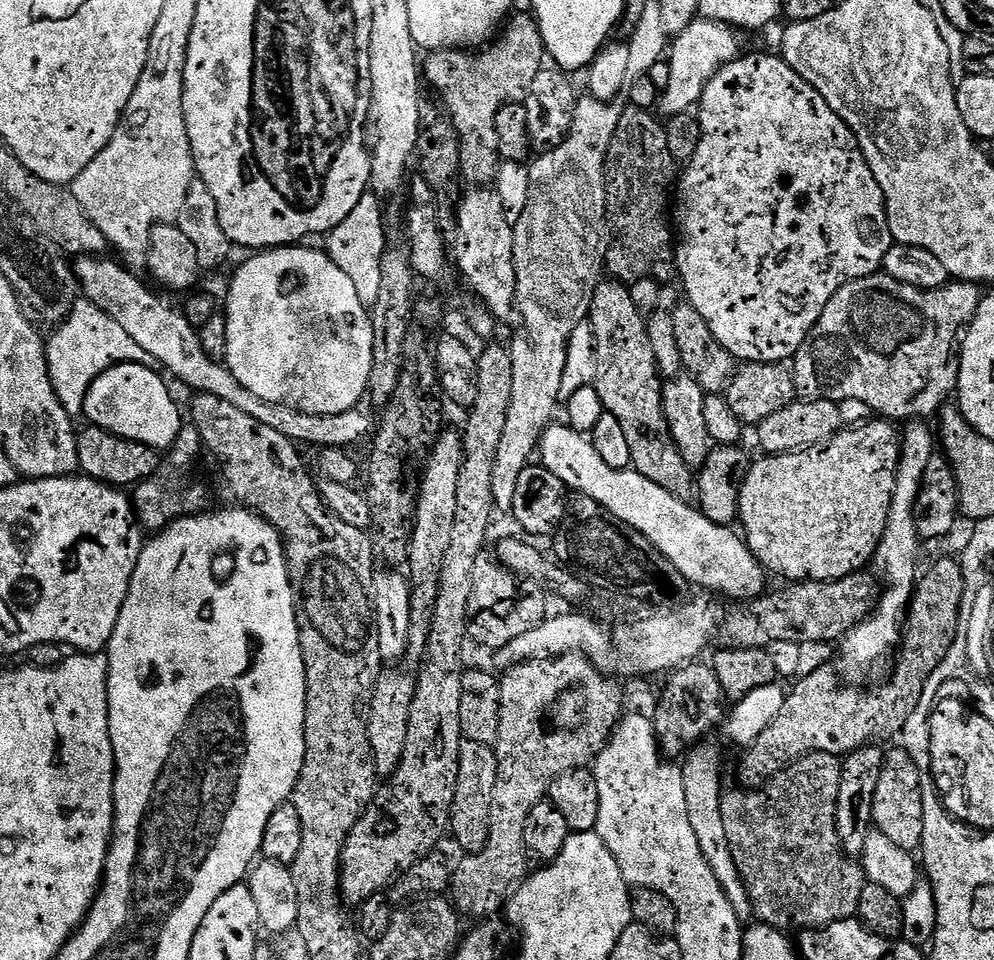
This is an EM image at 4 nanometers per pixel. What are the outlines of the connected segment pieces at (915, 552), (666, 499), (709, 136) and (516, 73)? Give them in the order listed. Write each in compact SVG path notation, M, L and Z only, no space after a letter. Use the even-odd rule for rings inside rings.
M922 420L909 421L901 433L900 458L896 468L895 490L891 498L890 514L887 515L886 530L883 532L874 557L874 566L876 564L879 570L877 573L883 582L883 590L877 601L876 611L856 628L850 629L839 645L841 646L839 667L842 672L842 667L844 667L843 675L852 682L860 682L856 680L874 671L876 664L882 663L888 655L889 657L893 655L894 649L902 639L902 629L906 619L906 616L901 614L900 608L907 612L919 581L918 566L922 540L916 528L916 504L928 461L936 452L933 431L930 432L925 424L927 423Z
M589 437L584 439L584 460L572 458L570 462L570 480L564 484L567 489L594 498L604 511L611 513L619 521L643 534L648 542L664 555L684 575L693 586L720 592L737 601L753 600L765 591L767 571L757 557L748 548L747 541L739 534L734 534L731 527L718 525L705 516L695 505L684 504L670 494L668 490L648 480L644 488L639 488L640 473L633 469L612 469L600 454ZM640 504L644 508L656 508L656 514L648 520L644 512L640 512Z
M744 54L739 60L722 66L722 70L718 70L718 74L710 78L702 94L698 105L698 119L701 138L687 161L688 169L685 172L683 169L674 192L674 228L678 233L674 265L680 271L679 283L682 285L683 295L687 303L692 304L694 310L705 319L714 338L736 362L779 364L791 361L802 342L806 342L806 338L812 333L822 310L826 310L826 302L834 298L836 291L852 280L877 275L883 269L886 254L894 243L888 225L888 211L884 208L884 195L862 154L856 135L849 130L846 122L842 122L842 118L838 118L838 114L834 114L834 110L830 110L822 94L818 94L814 86L807 84L784 61L783 55Z
M515 16L503 25L502 31L491 43L479 50L428 52L422 60L422 76L427 87L429 84L440 95L439 103L460 135L463 179L473 180L471 183L476 186L491 185L502 163L498 134L494 130L498 110L507 104L521 103L528 94L530 82L538 78L546 64L542 34L535 16Z

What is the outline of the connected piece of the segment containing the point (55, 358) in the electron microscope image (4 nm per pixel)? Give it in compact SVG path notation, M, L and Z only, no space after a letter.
M77 299L68 316L58 324L57 331L46 340L48 354L48 373L54 386L54 394L58 394L58 402L68 411L69 416L76 418L83 413L84 399L90 386L108 368L115 364L145 364L147 368L156 368L157 362L114 318L110 318L98 306L89 301Z

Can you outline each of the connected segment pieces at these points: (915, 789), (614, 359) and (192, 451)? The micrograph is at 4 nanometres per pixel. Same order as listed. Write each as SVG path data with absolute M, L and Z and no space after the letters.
M901 746L888 748L884 757L882 778L878 778L878 790L874 794L872 822L875 831L885 836L894 846L915 853L922 842L922 788L925 781L918 766L910 758L910 754Z
M604 278L594 290L589 313L595 340L597 374L594 387L603 411L621 424L622 430L635 434L641 426L653 434L668 432L664 417L662 377L651 350L646 317L634 306L629 289L617 279Z
M194 426L181 427L178 438L167 449L156 473L135 485L130 499L134 509L134 519L148 534L159 534L181 516L195 516L207 509L208 488L196 484L196 455L202 452L200 431Z

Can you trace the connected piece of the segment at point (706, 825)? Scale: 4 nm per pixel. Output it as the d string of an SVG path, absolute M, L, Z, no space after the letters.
M710 740L695 745L685 757L686 764L681 765L683 785L686 793L687 814L690 817L690 826L698 836L699 845L708 865L716 875L736 875L733 856L730 854L729 843L726 842L725 827L721 818L721 798L724 793L722 786L722 754L719 748L710 743Z

